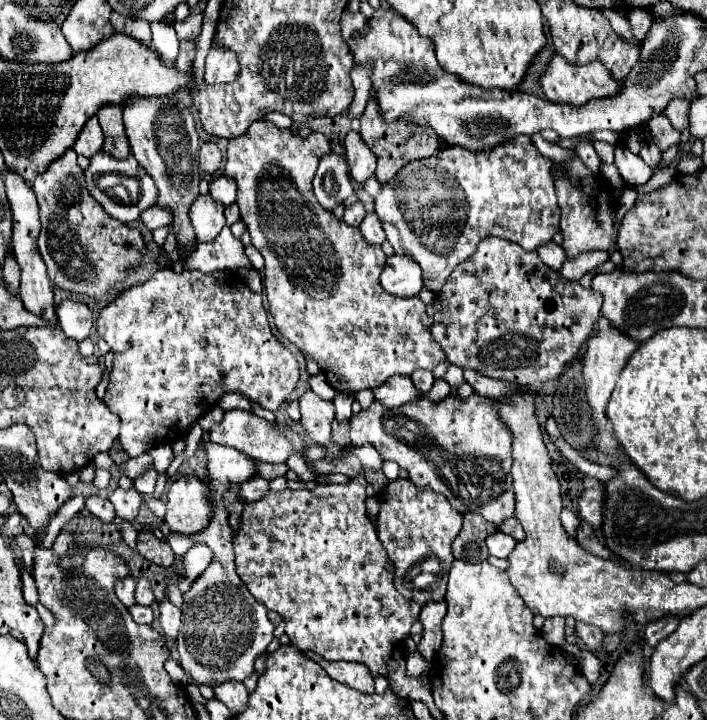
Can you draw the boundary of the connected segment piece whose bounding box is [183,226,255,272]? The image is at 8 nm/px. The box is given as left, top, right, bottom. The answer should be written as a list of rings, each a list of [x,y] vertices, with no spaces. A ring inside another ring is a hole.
[[[225,226],[221,230],[221,236],[213,242],[199,244],[197,252],[193,252],[185,260],[185,270],[201,270],[201,272],[213,272],[213,270],[235,270],[235,268],[249,268],[255,270],[245,254],[245,246],[239,238],[235,238]]]

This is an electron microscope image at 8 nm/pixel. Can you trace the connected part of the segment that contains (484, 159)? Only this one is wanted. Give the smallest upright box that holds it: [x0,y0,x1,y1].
[375,136,561,294]

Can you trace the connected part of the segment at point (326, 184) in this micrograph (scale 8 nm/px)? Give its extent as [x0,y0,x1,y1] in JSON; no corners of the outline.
[313,154,353,210]

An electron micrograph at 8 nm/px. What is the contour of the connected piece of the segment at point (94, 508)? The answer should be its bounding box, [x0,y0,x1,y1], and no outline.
[85,496,115,522]

